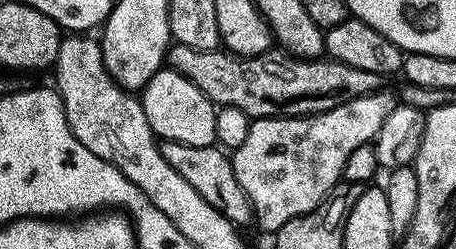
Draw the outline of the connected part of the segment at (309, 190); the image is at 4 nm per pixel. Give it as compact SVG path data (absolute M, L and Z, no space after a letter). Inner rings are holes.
M381 93L352 99L325 115L310 119L257 119L246 137L246 145L231 156L238 185L246 189L255 226L275 233L290 221L314 213L329 193L345 178L347 162L358 149L375 144L386 117L398 106L395 94Z

